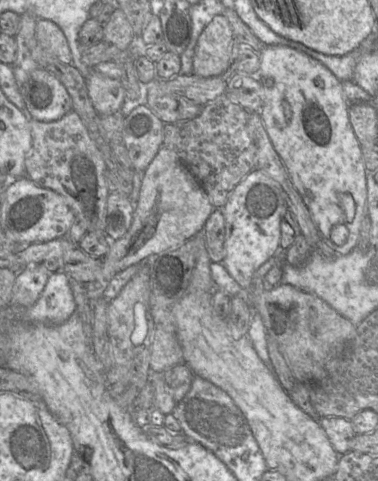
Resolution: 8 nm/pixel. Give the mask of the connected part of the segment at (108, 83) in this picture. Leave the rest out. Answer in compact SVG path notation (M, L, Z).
M93 68L85 80L90 100L99 115L111 115L120 111L125 101L120 80L109 78Z

